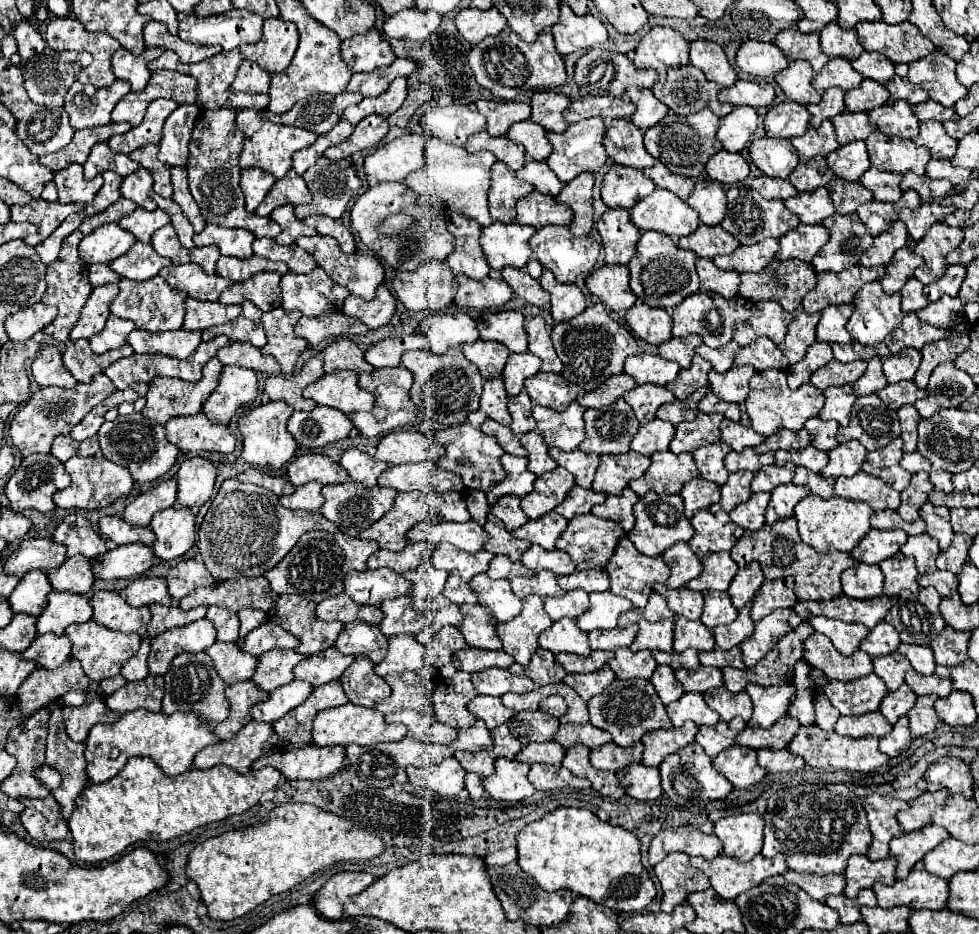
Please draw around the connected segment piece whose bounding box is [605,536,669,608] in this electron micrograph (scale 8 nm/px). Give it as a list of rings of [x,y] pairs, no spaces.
[[[627,536],[619,538],[605,570],[611,576],[611,592],[631,600],[635,608],[643,608],[647,604],[655,582],[665,584],[669,578],[669,566],[663,558],[641,554]]]

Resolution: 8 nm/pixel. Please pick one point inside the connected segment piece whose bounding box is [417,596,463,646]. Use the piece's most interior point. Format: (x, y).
(444, 612)

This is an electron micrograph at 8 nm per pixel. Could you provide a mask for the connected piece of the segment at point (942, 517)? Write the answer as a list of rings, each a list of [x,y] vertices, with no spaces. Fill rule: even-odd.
[[[927,502],[921,512],[919,512],[921,520],[925,520],[927,524],[927,534],[931,534],[933,538],[939,540],[941,550],[947,550],[947,546],[953,540],[953,528],[949,524],[949,508],[945,506],[933,506],[931,502]]]

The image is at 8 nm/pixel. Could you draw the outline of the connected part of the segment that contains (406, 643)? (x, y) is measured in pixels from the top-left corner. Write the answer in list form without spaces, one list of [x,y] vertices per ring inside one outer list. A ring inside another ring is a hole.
[[[399,634],[389,638],[389,650],[383,662],[375,666],[375,674],[385,678],[391,672],[419,670],[423,668],[423,646],[409,634]]]

